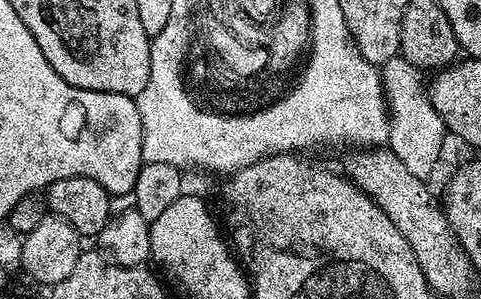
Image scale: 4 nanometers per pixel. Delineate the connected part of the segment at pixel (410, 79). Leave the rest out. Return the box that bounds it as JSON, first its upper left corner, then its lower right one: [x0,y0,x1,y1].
[381,56,443,181]

